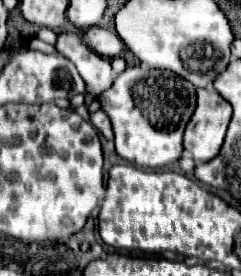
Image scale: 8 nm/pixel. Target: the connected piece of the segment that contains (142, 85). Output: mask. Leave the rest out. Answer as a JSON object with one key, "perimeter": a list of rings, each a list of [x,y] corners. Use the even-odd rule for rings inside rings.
{"perimeter":[[[134,65],[114,79],[114,85],[100,95],[100,101],[112,121],[116,153],[122,159],[152,169],[180,161],[184,127],[196,107],[196,91],[190,81],[172,71]]]}

